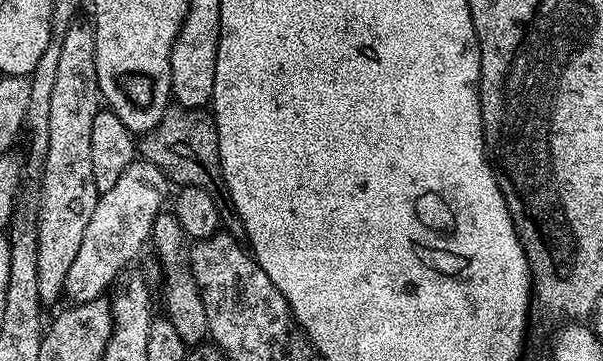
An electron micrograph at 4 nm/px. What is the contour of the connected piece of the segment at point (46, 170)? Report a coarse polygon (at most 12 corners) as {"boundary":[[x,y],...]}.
{"boundary":[[95,36],[61,39],[37,194],[39,296],[65,294],[98,192]]}

